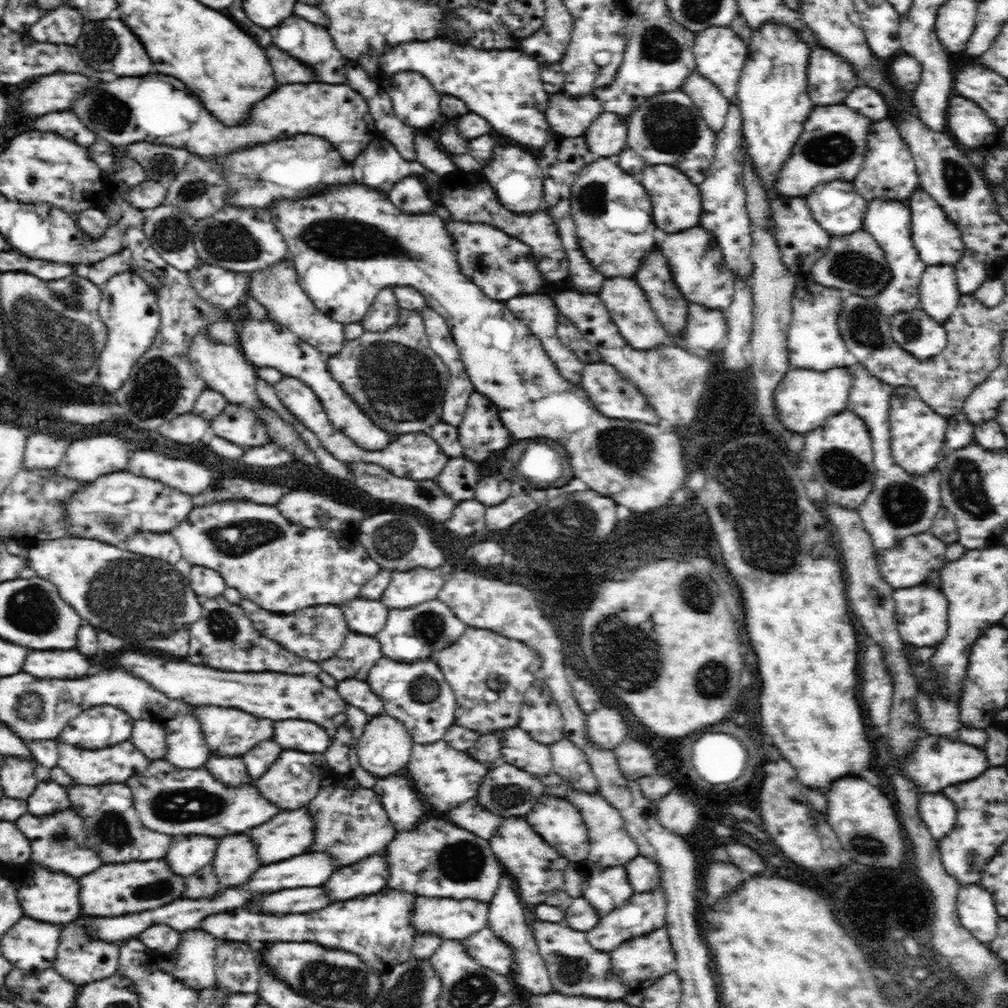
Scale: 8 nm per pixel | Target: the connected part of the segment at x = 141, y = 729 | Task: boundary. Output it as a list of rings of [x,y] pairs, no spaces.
[[[161,720],[136,721],[134,724],[129,742],[148,759],[163,759],[166,754],[166,743],[164,743],[164,726]]]

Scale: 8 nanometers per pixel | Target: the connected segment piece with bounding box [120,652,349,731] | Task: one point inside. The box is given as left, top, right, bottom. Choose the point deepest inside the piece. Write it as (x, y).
(273, 695)

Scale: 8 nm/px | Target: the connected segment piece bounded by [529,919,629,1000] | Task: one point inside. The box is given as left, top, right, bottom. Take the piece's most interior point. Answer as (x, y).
(575, 967)

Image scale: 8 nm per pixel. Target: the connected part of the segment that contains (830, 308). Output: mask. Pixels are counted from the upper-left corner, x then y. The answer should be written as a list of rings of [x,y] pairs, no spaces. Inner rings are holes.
[[[809,274],[798,275],[785,346],[790,369],[826,371],[833,367],[850,367],[857,362],[853,354],[847,351],[839,331],[838,314],[842,309],[844,294],[838,289],[814,282]]]

